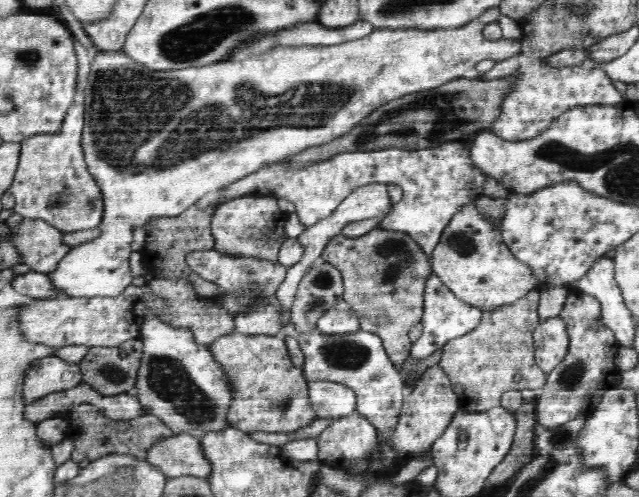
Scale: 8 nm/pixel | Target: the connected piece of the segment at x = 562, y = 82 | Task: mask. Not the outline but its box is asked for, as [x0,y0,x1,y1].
[491,54,623,141]

